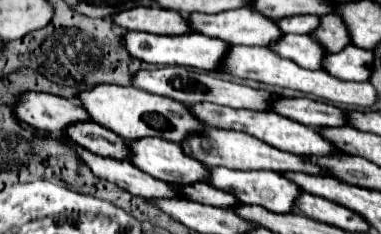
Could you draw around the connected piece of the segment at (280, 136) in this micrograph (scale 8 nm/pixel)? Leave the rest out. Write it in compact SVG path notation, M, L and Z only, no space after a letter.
M197 103L191 105L191 111L195 111L195 115L199 115L199 119L203 119L203 123L207 123L207 127L217 127L217 129L233 129L233 131L245 131L277 149L295 153L295 155L329 155L329 153L337 153L337 149L325 141L313 127L307 127L303 123L297 123L293 119L281 117L273 111L243 111L243 109L233 109L233 107L219 107L215 103Z

